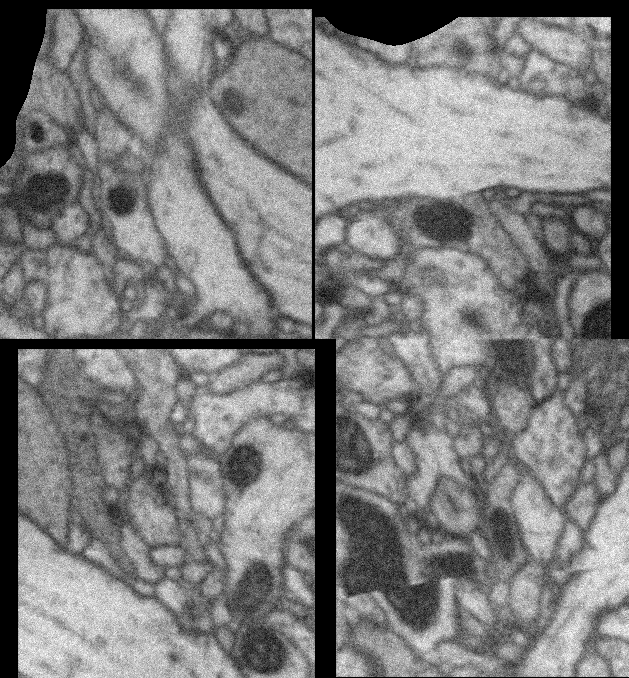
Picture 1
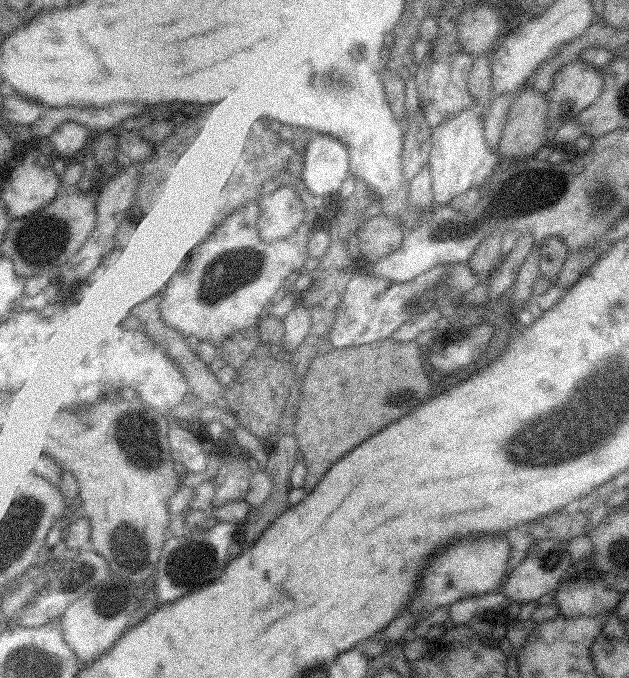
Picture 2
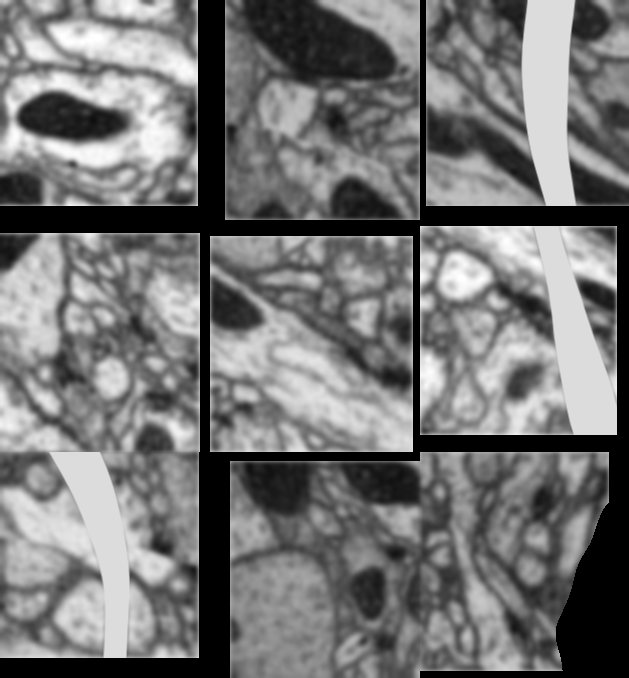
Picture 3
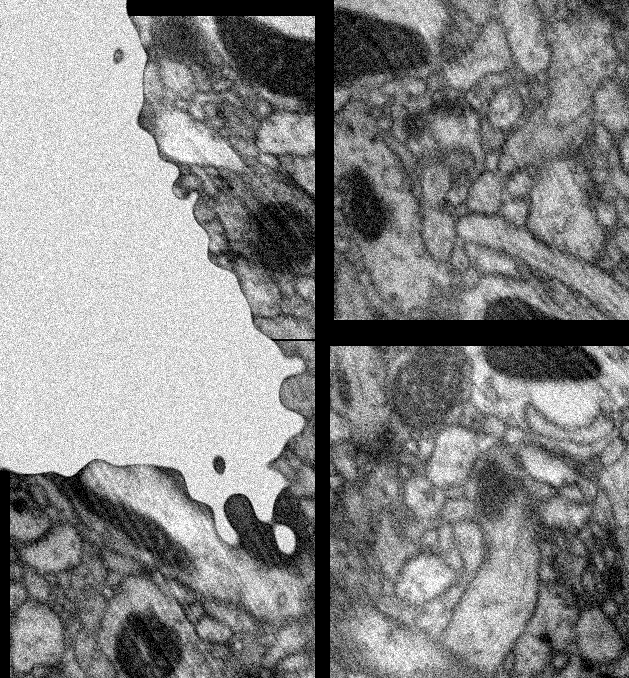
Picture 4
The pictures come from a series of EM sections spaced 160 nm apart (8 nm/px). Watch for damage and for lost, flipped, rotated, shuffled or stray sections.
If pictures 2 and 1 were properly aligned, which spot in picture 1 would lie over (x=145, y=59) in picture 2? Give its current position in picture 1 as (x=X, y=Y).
(x=482, y=155)

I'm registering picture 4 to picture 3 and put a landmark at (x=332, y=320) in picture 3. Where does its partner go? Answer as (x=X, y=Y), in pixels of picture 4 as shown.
(x=379, y=565)

